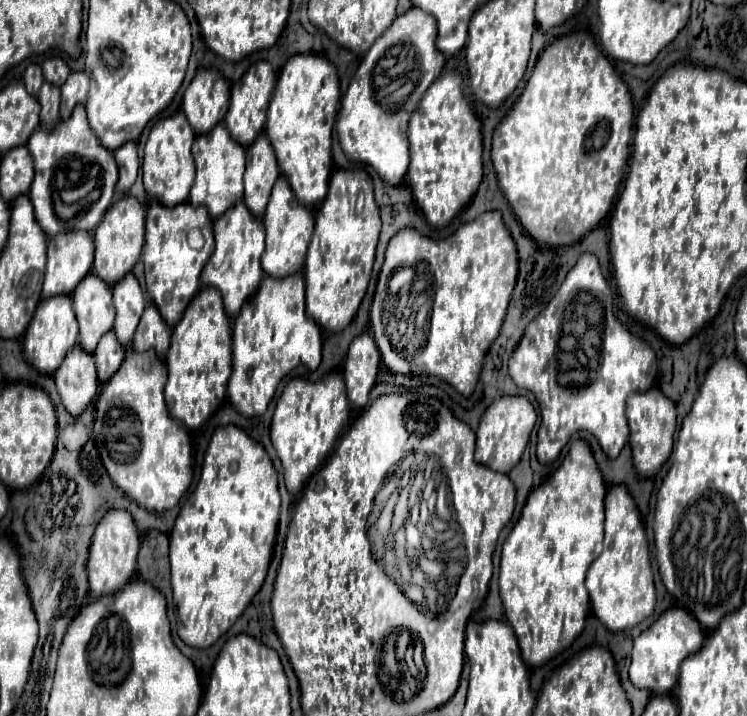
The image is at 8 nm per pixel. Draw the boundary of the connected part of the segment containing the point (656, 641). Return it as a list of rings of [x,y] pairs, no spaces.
[[[679,607],[667,609],[649,629],[645,629],[633,643],[631,651],[631,667],[629,679],[639,689],[649,689],[651,693],[669,693],[671,687],[677,683],[679,665],[685,657],[699,651],[703,645],[705,631],[699,627],[695,617]]]

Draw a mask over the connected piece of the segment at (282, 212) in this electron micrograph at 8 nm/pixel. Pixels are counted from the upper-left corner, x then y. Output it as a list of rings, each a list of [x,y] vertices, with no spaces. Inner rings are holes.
[[[283,175],[275,181],[267,209],[263,213],[263,225],[267,231],[265,251],[261,257],[263,271],[267,275],[275,275],[275,277],[283,277],[283,275],[301,271],[303,263],[305,263],[305,253],[309,247],[311,231],[313,231],[313,215],[307,207],[299,207],[299,201],[295,199],[295,195],[293,195],[287,179],[283,179]]]

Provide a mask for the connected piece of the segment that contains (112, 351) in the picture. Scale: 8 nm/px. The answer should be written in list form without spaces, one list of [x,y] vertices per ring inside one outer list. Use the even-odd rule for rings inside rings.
[[[109,331],[107,335],[103,335],[103,339],[99,341],[95,353],[95,363],[97,363],[97,375],[99,381],[107,381],[121,365],[123,357],[125,357],[125,349],[123,345],[115,339],[115,333]]]

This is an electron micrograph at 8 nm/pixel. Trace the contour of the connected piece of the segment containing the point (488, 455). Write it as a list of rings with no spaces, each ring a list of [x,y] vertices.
[[[505,395],[499,401],[491,403],[479,421],[475,461],[487,465],[493,471],[509,473],[519,463],[519,459],[525,451],[525,445],[529,441],[531,429],[535,427],[535,421],[537,421],[537,413],[535,413],[535,407],[531,405],[531,401],[527,397]]]

